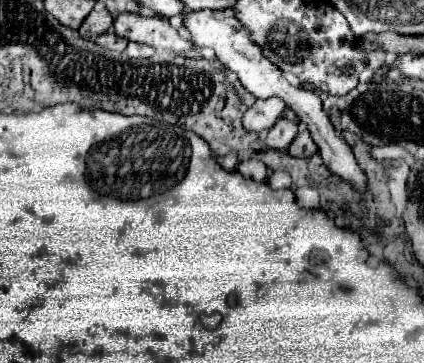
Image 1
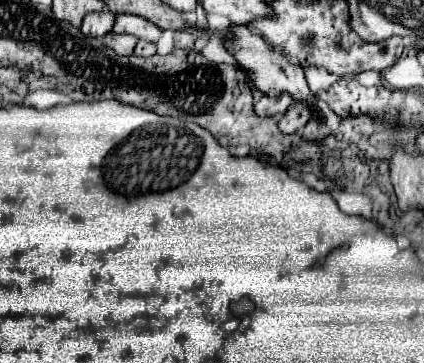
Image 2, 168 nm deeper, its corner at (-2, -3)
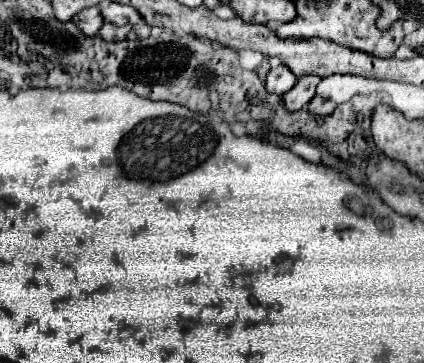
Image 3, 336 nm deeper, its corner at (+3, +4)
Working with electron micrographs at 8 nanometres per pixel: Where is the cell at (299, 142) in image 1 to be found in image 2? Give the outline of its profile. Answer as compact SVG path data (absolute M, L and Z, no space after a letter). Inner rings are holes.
M311 117L309 119L309 123L305 125L305 129L303 129L303 137L307 139L307 141L319 141L319 139L323 139L325 135L327 135L327 123L323 121L323 119L319 119L319 117Z

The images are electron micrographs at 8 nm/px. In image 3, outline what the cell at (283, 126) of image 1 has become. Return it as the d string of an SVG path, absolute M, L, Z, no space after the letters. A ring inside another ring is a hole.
M302 76L296 86L284 94L284 106L288 112L298 112L302 110L312 98L314 98L314 90L320 82L320 76Z

